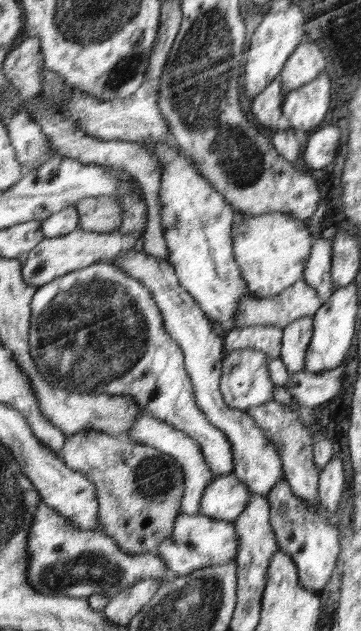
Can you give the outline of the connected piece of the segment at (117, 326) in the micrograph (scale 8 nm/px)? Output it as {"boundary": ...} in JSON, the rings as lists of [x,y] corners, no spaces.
{"boundary":[[[98,262],[84,269],[79,269],[59,279],[55,279],[52,283],[44,285],[37,291],[37,296],[33,300],[33,317],[32,317],[32,341],[31,351],[38,368],[43,372],[46,380],[49,380],[53,387],[59,389],[66,389],[72,393],[79,392],[81,394],[95,395],[102,393],[110,393],[110,395],[121,396],[129,395],[137,401],[137,405],[140,409],[153,414],[157,419],[170,423],[172,426],[176,426],[182,432],[188,434],[197,441],[204,452],[204,456],[207,458],[208,464],[211,466],[212,472],[216,477],[221,475],[227,475],[235,472],[235,458],[233,457],[232,444],[228,440],[228,436],[224,433],[224,430],[214,426],[212,422],[208,420],[204,412],[197,406],[195,390],[193,389],[192,378],[189,377],[188,370],[184,366],[184,352],[175,341],[173,341],[171,335],[164,327],[163,314],[160,312],[159,307],[156,305],[155,299],[152,297],[151,291],[147,286],[144,286],[135,278],[129,277],[123,269],[119,269],[119,266],[111,265],[109,262]]]}

